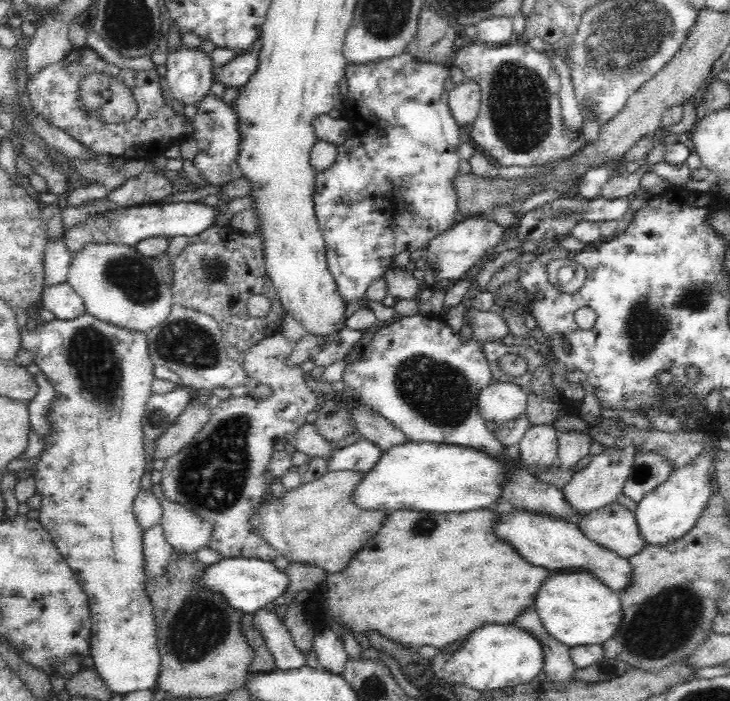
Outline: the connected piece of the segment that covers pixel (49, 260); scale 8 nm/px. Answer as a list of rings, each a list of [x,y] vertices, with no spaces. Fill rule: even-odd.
[[[48,241],[44,251],[45,286],[67,281],[71,257],[64,241]]]

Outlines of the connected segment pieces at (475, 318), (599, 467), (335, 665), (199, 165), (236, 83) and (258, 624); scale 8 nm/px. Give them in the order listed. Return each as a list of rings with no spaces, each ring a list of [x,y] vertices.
[[[466,308],[463,313],[463,325],[468,325],[473,338],[479,343],[503,339],[508,333],[506,321],[495,312],[482,312],[476,308]]]
[[[626,446],[620,452],[618,464],[612,462],[612,458],[608,454],[598,454],[591,458],[589,464],[572,475],[572,479],[567,482],[562,492],[565,494],[565,500],[569,502],[569,506],[573,510],[577,510],[578,514],[588,514],[599,510],[615,502],[618,496],[623,492],[623,486],[628,478],[630,468],[632,466],[632,456],[636,452],[636,446]]]
[[[326,628],[324,632],[316,633],[313,648],[320,666],[338,675],[344,672],[348,657],[340,638],[332,630]]]
[[[208,93],[197,106],[197,112],[191,123],[194,127],[194,134],[191,137],[196,139],[198,147],[193,162],[200,176],[206,181],[206,185],[222,186],[226,182],[240,178],[237,164],[240,133],[238,133],[238,119],[234,105],[224,103],[221,98]]]
[[[249,50],[236,55],[232,60],[222,66],[213,66],[212,82],[227,88],[240,88],[246,84],[248,78],[256,72],[258,66],[258,53]]]
[[[260,608],[248,616],[248,624],[261,634],[266,647],[274,657],[278,670],[292,670],[304,666],[304,655],[294,646],[292,635],[276,613]]]

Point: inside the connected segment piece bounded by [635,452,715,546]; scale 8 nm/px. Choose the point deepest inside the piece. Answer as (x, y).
(665, 515)

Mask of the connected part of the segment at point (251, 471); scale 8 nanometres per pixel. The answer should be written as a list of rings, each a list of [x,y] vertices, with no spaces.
[[[278,333],[266,336],[258,344],[240,354],[240,362],[247,377],[256,379],[260,385],[272,389],[272,394],[266,400],[258,400],[258,396],[230,397],[222,400],[218,406],[210,410],[208,423],[194,436],[180,452],[173,457],[167,457],[163,467],[162,477],[159,480],[160,488],[165,500],[171,504],[180,504],[194,512],[200,519],[212,525],[212,536],[204,547],[214,550],[221,559],[230,557],[257,558],[270,561],[278,556],[274,548],[266,543],[264,537],[259,537],[252,531],[252,516],[256,514],[264,500],[264,472],[268,470],[270,456],[276,450],[284,449],[288,441],[292,441],[296,432],[306,423],[306,414],[319,405],[319,398],[313,397],[306,385],[304,372],[297,364],[290,365],[288,358],[292,356],[292,349],[297,346],[298,340],[288,340]]]

